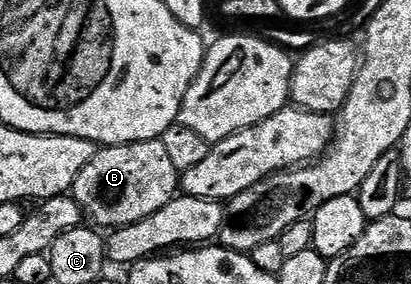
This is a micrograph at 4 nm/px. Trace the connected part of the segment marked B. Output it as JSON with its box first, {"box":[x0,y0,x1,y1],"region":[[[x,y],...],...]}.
{"box":[71,138,179,230],"region":[[[158,138],[155,140],[144,140],[134,144],[110,144],[102,147],[83,166],[79,178],[75,178],[71,195],[77,201],[82,213],[89,216],[98,229],[116,230],[131,226],[133,223],[143,222],[149,215],[155,214],[163,209],[179,192],[179,173],[175,170],[175,165],[171,162],[171,157],[167,155],[167,146]]]}

